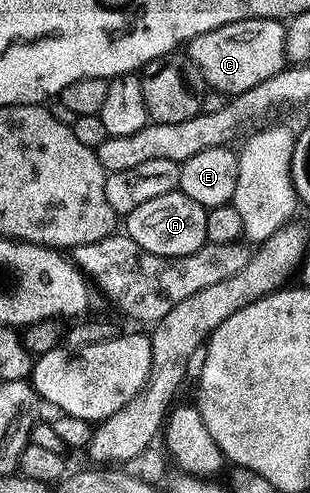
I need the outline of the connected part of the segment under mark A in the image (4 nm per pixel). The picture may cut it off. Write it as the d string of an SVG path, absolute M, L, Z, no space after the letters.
M179 190L142 202L137 209L125 215L125 235L144 250L160 257L184 257L192 254L207 241L205 232L206 210L198 202Z

